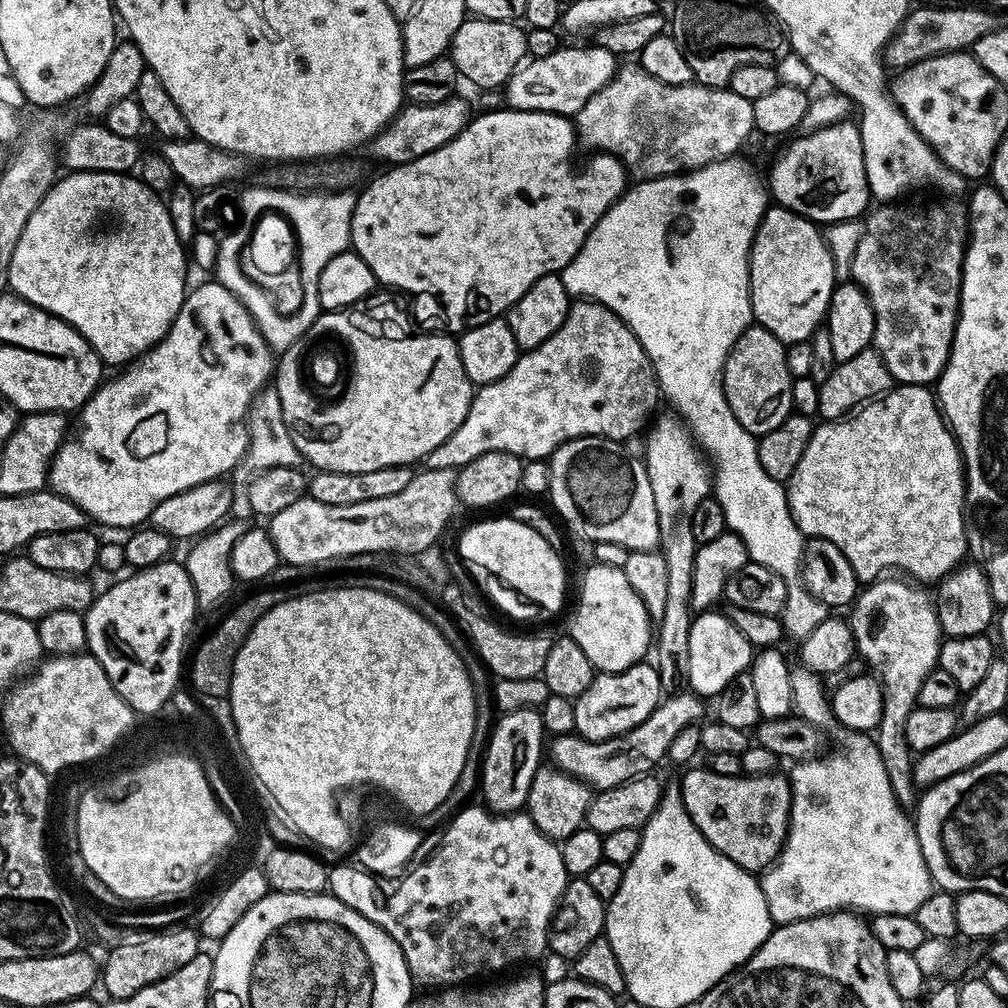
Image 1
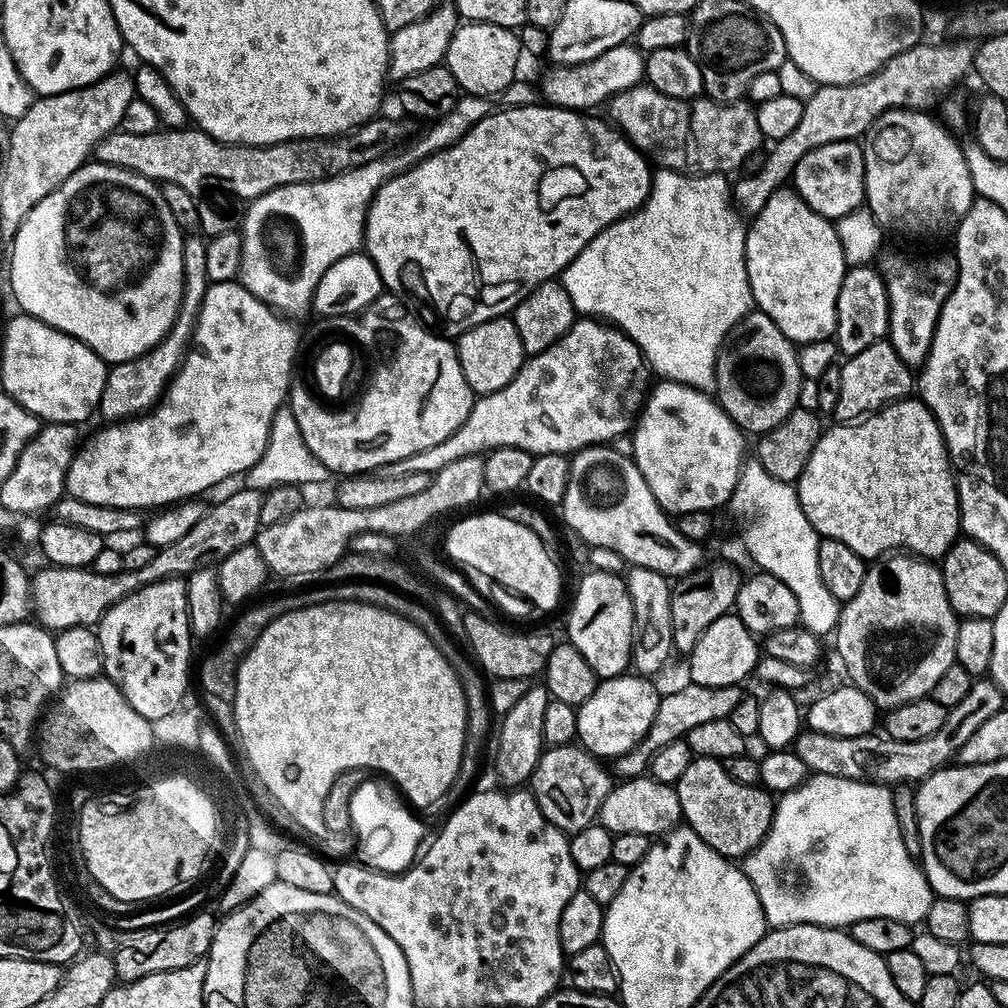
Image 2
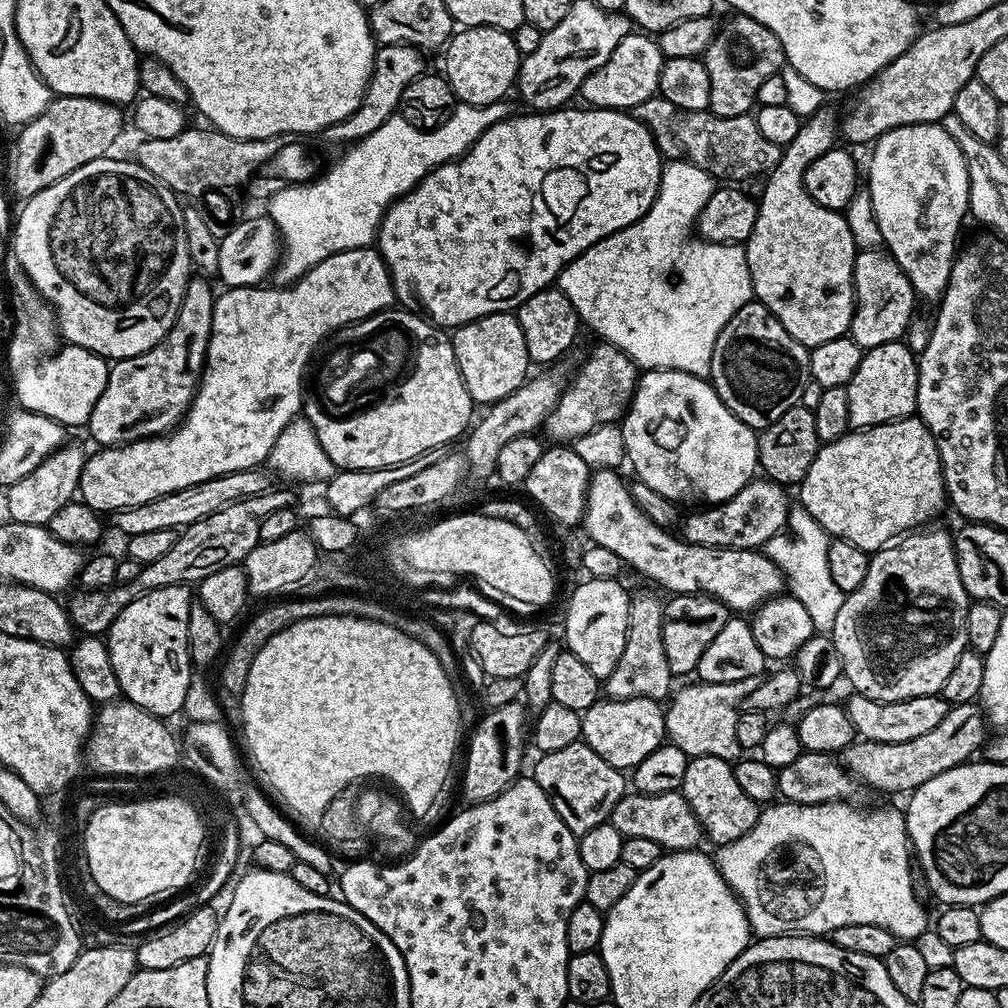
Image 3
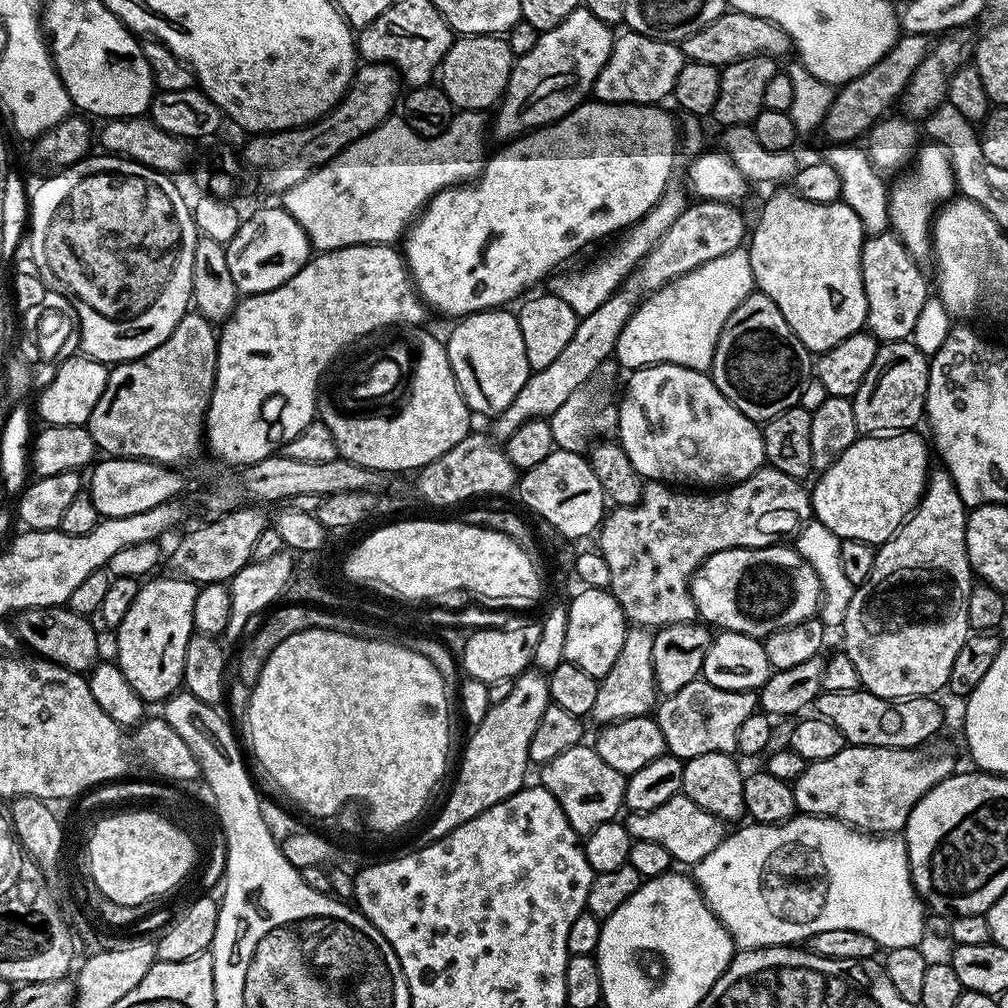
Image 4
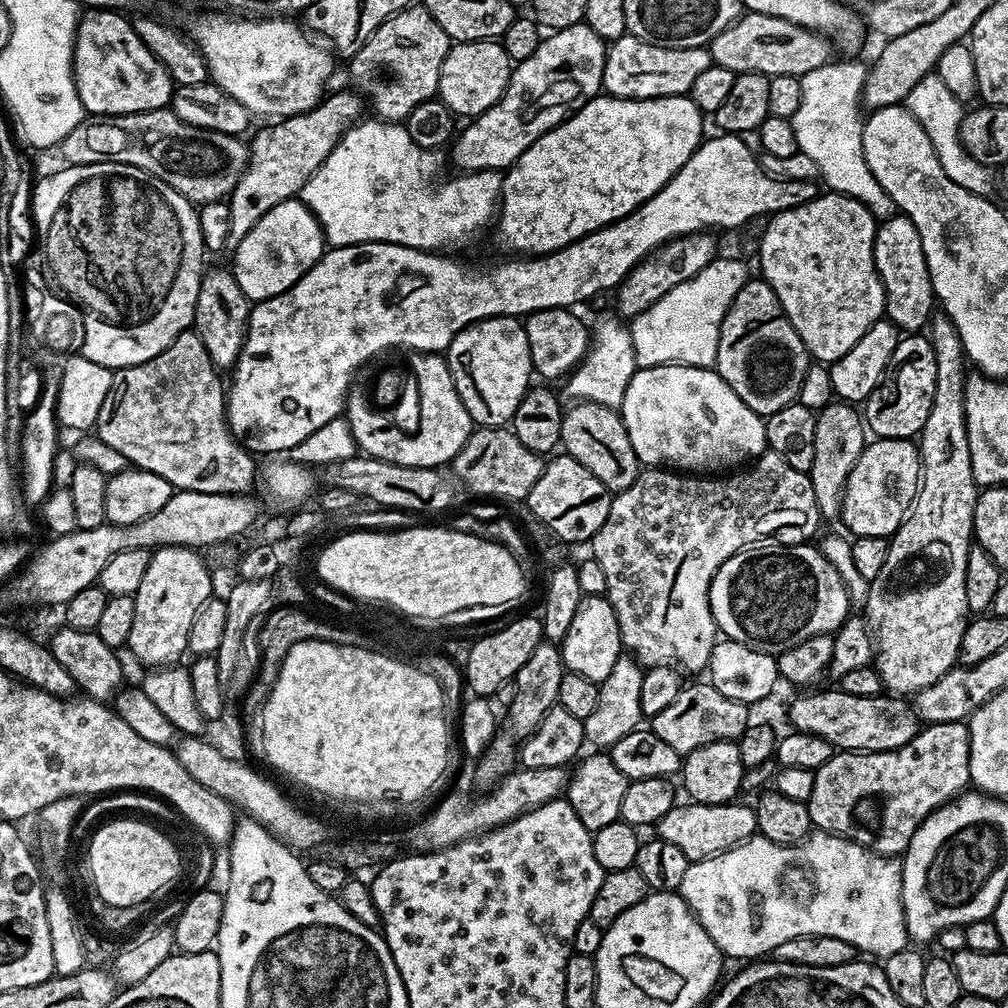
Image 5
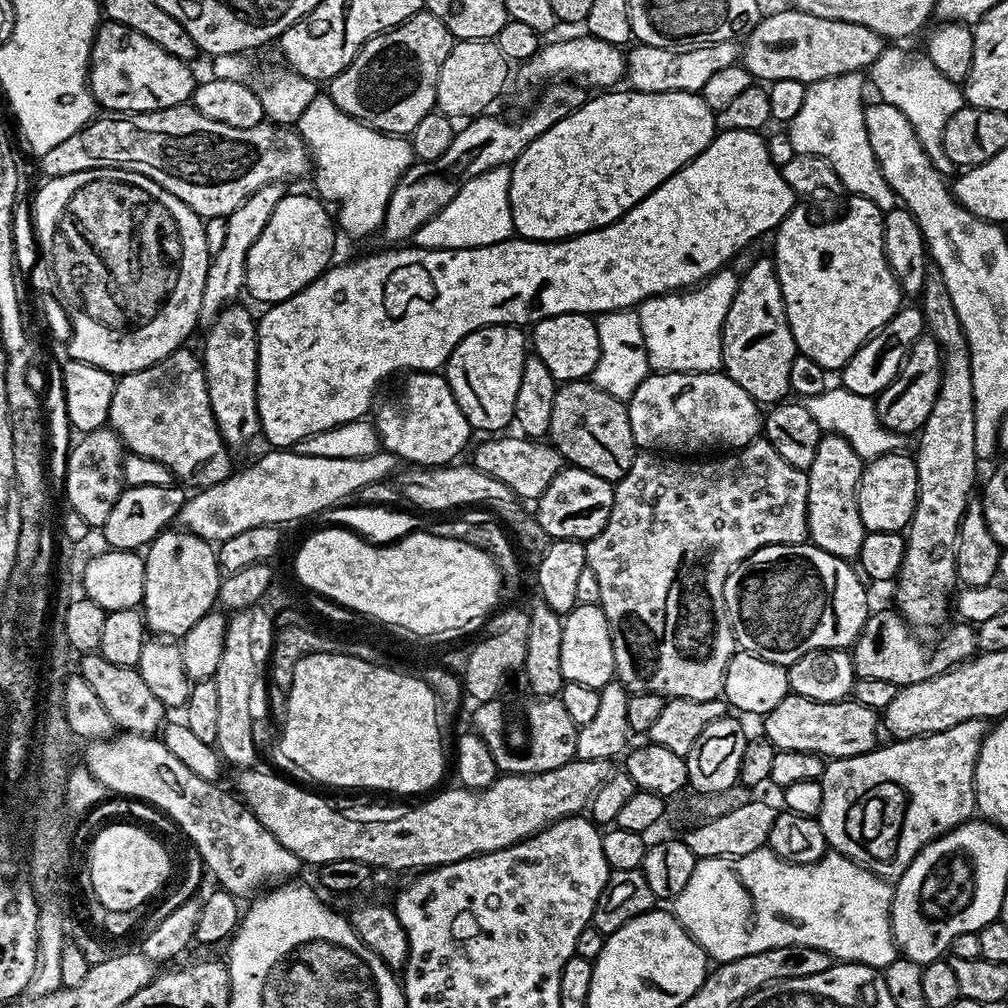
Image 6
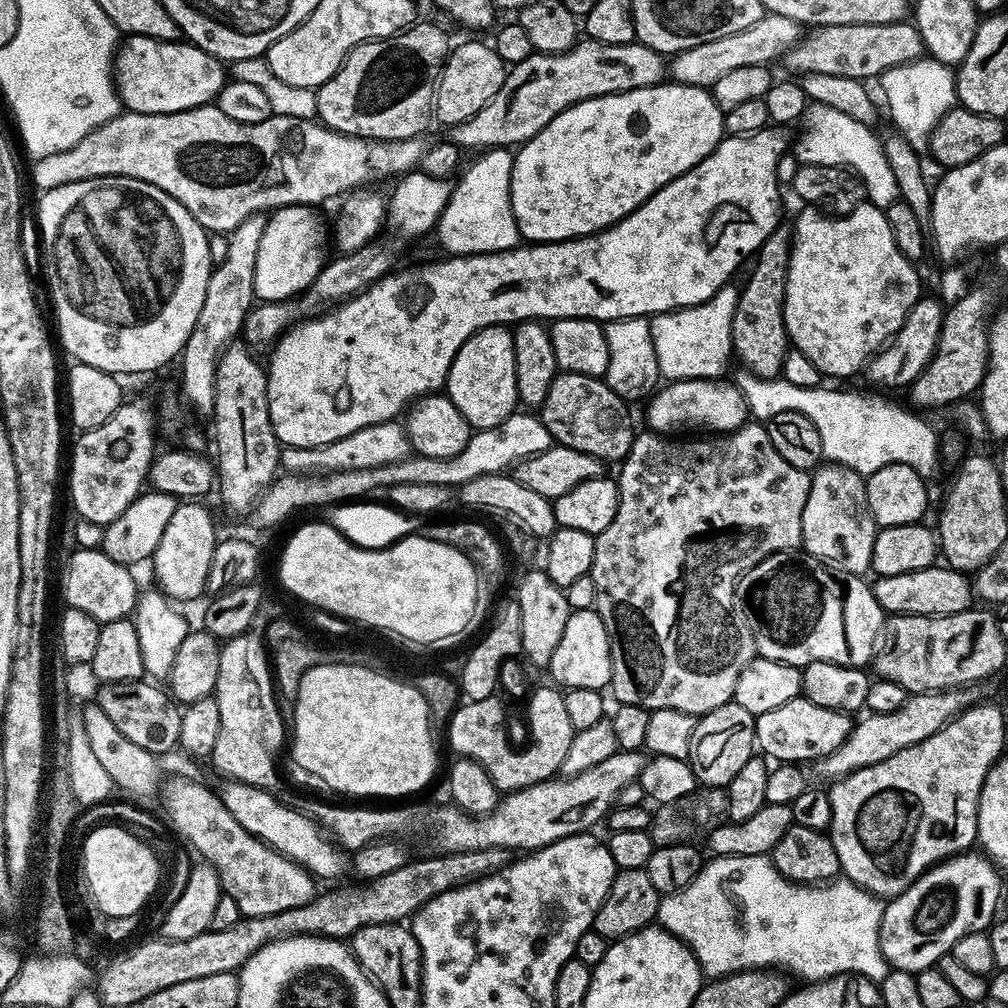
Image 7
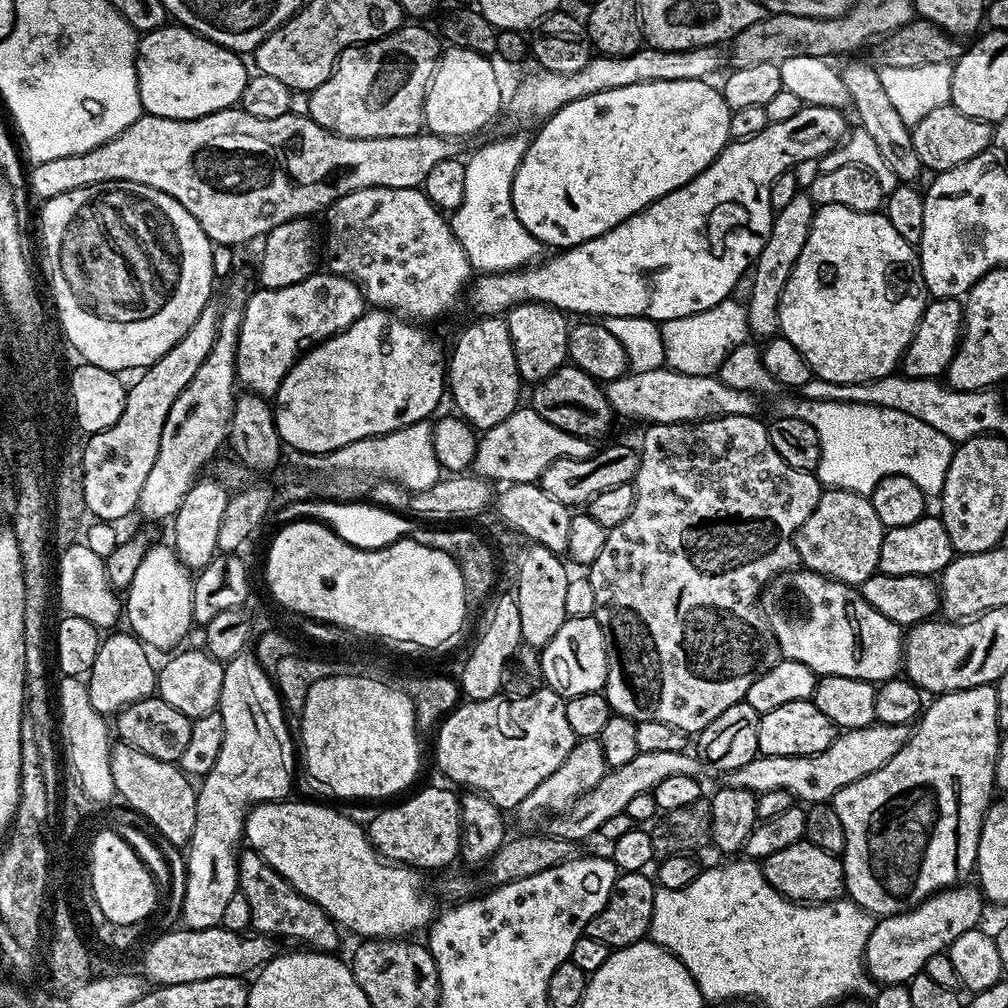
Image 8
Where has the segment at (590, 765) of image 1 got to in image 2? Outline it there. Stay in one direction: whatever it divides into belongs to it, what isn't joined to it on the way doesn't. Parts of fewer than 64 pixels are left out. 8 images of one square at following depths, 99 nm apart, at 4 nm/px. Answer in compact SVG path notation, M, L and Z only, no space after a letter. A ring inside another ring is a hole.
M691 682L685 684L685 688L676 688L668 693L665 691L661 695L658 714L654 714L654 722L648 733L626 754L615 757L614 772L617 777L629 780L635 776L645 775L649 771L652 755L662 750L662 746L670 746L670 742L685 739L688 732L702 726L703 723L729 719L734 706L738 706L738 702L742 699L740 684L730 686L702 686Z

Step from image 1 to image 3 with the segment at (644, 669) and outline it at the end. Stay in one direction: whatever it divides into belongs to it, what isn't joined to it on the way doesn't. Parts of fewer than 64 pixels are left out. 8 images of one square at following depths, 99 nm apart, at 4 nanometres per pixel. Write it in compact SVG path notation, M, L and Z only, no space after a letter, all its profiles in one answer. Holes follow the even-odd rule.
M601 698L582 713L582 740L599 756L606 758L610 766L621 770L634 769L646 754L654 754L654 750L665 743L665 709L661 701L650 698Z

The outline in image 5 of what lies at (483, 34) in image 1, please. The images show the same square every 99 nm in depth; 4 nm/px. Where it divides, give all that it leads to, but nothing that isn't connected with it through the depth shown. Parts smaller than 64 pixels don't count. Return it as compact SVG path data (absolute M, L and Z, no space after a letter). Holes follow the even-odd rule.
M465 40L453 43L438 74L438 98L457 118L481 116L502 98L512 77L513 67L512 59L496 40Z

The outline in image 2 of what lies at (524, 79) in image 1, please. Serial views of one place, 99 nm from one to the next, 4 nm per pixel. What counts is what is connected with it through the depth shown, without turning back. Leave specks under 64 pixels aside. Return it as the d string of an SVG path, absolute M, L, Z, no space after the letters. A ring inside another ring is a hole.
M627 43L606 50L606 54L598 54L598 58L590 62L553 67L551 69L553 72L544 80L544 88L542 84L543 99L557 108L596 110L600 103L601 107L622 90L630 90L644 80L645 59L645 53Z

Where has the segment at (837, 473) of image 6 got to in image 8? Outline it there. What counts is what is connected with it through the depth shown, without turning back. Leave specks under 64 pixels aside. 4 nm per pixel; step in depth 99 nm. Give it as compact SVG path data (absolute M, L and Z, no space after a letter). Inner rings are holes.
M828 488L821 491L814 514L806 518L794 537L796 554L799 563L810 571L859 586L878 571L878 550L882 550L885 531L869 497L845 488Z

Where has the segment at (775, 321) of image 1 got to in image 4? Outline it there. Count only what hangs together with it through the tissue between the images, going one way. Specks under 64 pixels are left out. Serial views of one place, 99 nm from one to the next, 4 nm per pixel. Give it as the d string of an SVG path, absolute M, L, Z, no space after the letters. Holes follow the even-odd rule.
M901 35L889 52L885 54L870 70L858 74L853 80L839 85L838 91L832 97L832 105L826 114L822 125L824 136L836 146L844 146L855 136L863 137L872 131L879 120L885 119L892 108L892 103L899 101L908 89L916 67L928 57L930 40L926 36ZM795 190L774 193L764 204L756 229L751 229L746 251L755 287L782 310L790 330L813 354L838 346L842 338L867 325L868 299L862 282L865 239L862 222L850 206L810 202Z

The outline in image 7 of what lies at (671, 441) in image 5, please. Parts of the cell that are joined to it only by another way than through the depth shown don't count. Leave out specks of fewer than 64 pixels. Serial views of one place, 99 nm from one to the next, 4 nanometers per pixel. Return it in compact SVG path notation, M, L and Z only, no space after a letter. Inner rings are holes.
M727 379L673 380L665 383L647 401L648 424L653 432L661 434L688 434L691 428L704 428L708 434L723 434L738 430L749 423L748 403L742 390Z

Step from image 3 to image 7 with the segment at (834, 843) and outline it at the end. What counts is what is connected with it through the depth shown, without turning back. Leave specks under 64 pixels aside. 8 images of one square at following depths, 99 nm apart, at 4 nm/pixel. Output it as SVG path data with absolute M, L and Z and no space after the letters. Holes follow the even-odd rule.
M716 856L705 863L690 886L661 899L656 920L659 927L677 936L696 955L701 973L708 978L749 970L783 970L793 977L801 976L804 982L845 974L879 982L890 971L880 949L883 913L881 897L847 878L819 886L795 884L773 866L768 856Z

